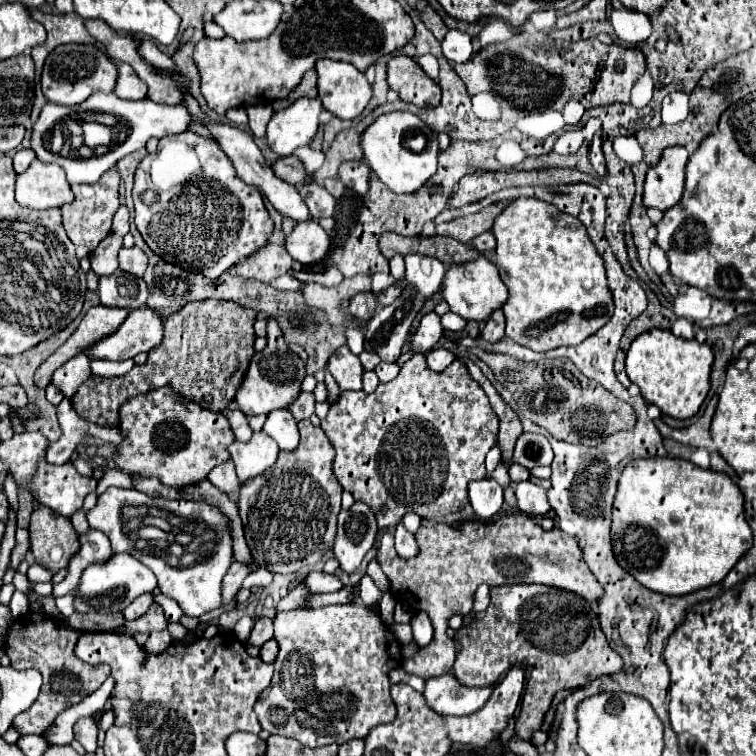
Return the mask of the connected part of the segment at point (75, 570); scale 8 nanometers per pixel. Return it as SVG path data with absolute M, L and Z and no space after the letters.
M90 529L88 533L80 535L80 551L72 557L70 567L68 567L68 577L60 583L54 585L52 595L62 597L68 591L72 591L76 585L80 585L80 575L88 563L106 563L114 555L108 537L102 531Z

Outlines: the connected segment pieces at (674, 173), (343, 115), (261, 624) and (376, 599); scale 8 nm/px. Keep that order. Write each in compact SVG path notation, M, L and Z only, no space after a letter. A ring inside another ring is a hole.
M668 147L662 159L646 175L644 183L644 205L666 211L674 207L684 191L684 169L690 153L680 147Z
M320 59L318 71L318 97L326 111L340 119L356 119L372 99L372 87L366 75L356 71L350 63Z
M260 617L256 619L256 625L254 625L254 631L248 639L248 645L254 645L254 647L262 647L262 643L270 641L272 639L272 619L270 617Z
M368 575L362 577L359 582L359 597L366 606L380 604L382 594Z

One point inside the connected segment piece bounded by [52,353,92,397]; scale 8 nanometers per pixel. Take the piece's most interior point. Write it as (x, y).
(72, 374)

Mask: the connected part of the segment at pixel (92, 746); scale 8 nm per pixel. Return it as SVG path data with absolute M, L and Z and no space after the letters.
M84 717L74 725L74 737L82 743L88 753L94 753L98 747L98 725L92 717Z

